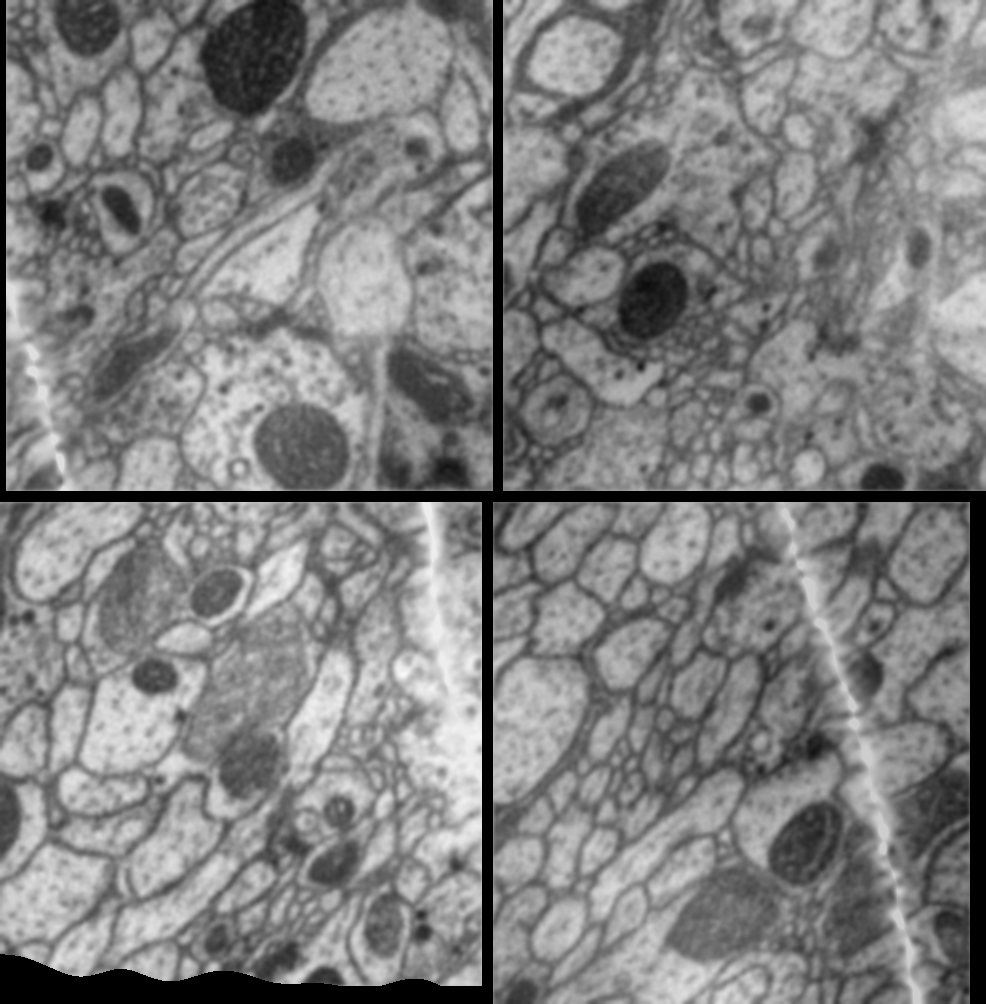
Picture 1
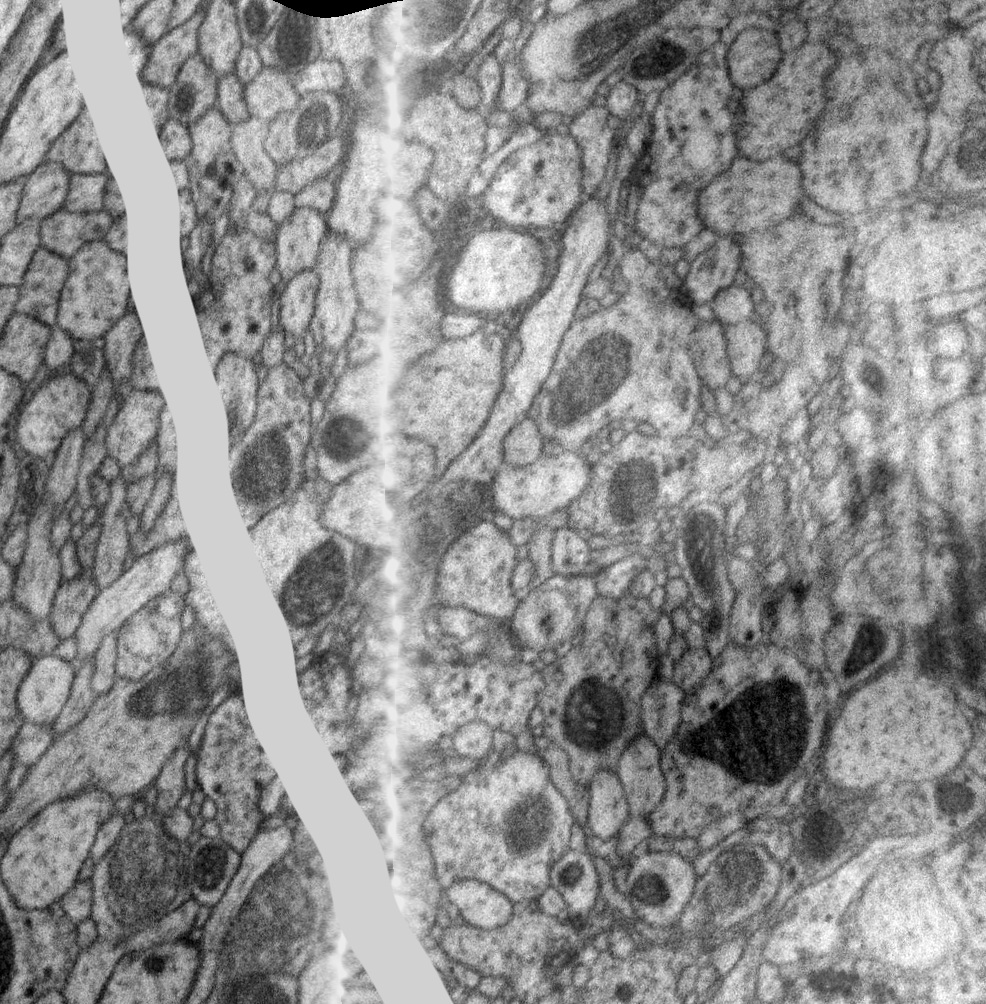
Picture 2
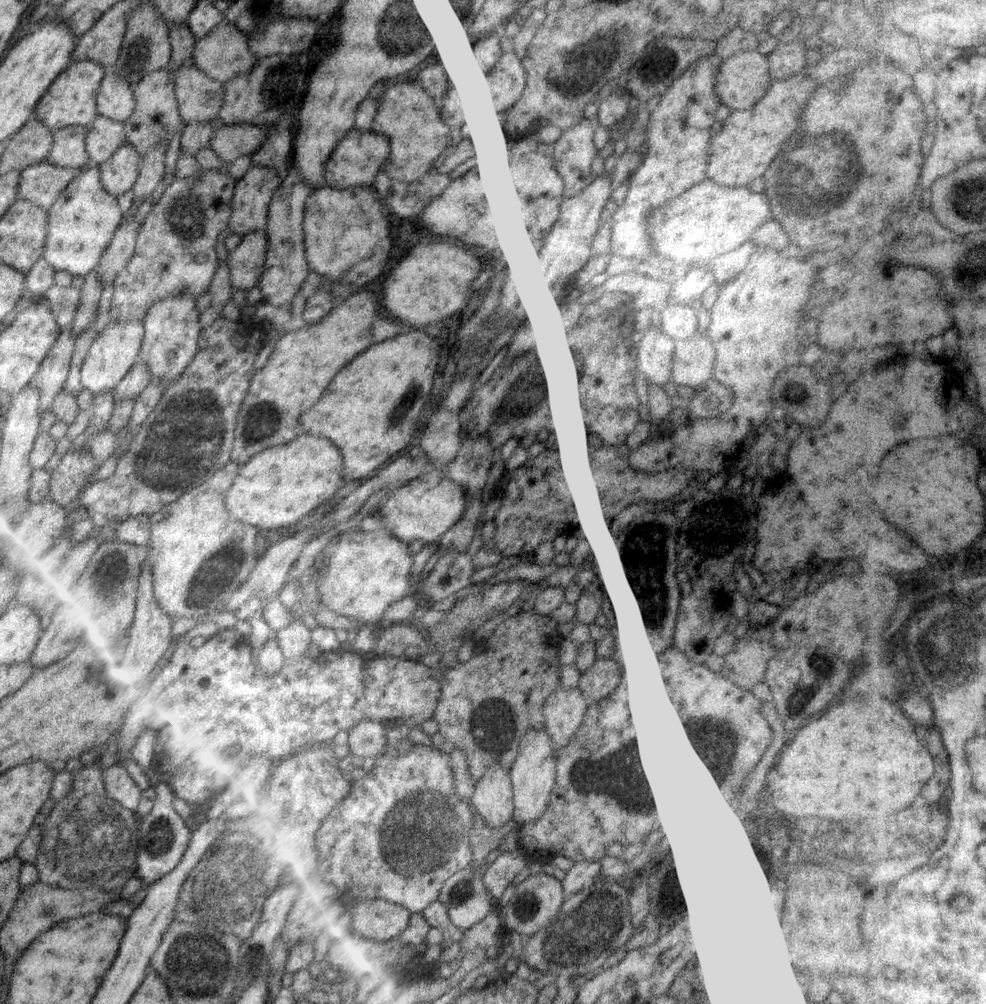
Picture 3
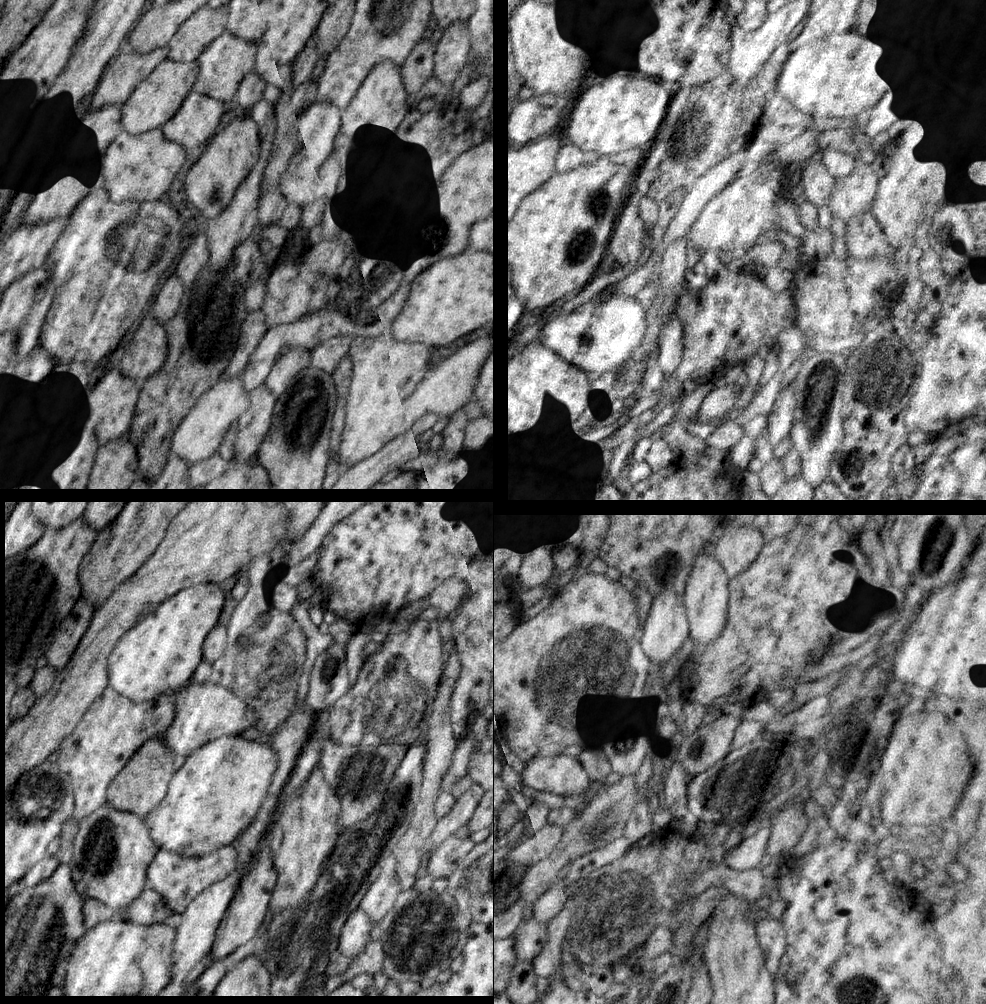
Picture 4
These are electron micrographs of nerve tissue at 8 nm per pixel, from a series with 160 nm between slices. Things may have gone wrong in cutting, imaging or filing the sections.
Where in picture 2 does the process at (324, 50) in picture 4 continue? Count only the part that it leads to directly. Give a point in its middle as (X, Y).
(122, 339)

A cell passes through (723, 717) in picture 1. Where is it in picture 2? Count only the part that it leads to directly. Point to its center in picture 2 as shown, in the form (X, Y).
(232, 408)

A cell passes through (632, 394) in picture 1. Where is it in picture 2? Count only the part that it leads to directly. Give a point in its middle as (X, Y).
(570, 552)

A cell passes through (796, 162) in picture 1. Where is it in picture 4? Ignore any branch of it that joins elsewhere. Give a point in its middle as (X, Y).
(855, 194)

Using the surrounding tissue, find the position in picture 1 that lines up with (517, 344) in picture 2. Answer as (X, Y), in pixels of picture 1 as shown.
(564, 133)

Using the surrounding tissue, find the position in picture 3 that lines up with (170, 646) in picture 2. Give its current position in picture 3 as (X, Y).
(125, 598)

